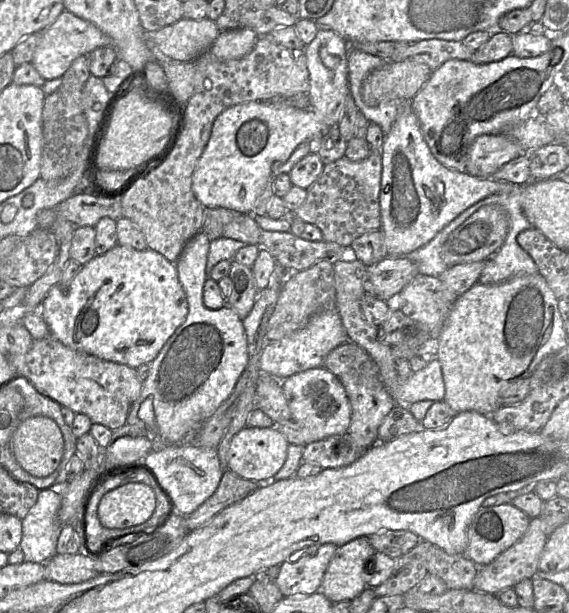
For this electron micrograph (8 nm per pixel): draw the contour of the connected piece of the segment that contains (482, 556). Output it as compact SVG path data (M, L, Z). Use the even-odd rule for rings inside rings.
M510 502L493 507L480 507L468 529L468 546L465 556L477 567L493 562L502 552L517 543L527 531L531 519Z

